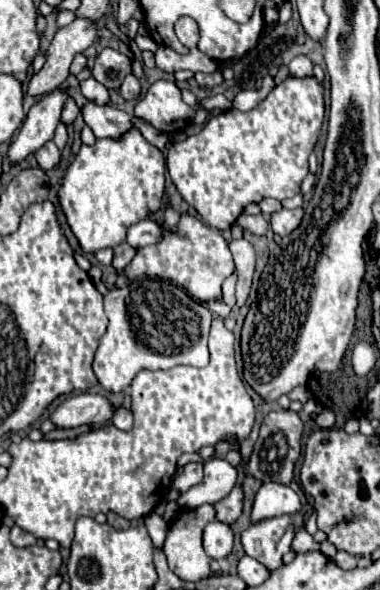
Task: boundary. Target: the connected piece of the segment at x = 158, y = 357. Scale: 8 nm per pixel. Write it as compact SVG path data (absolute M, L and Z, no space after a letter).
M147 279L143 285L141 281L131 281L105 295L109 325L95 353L93 371L107 391L123 391L143 369L155 371L177 365L205 367L209 363L207 337L213 319L211 311L169 281Z

